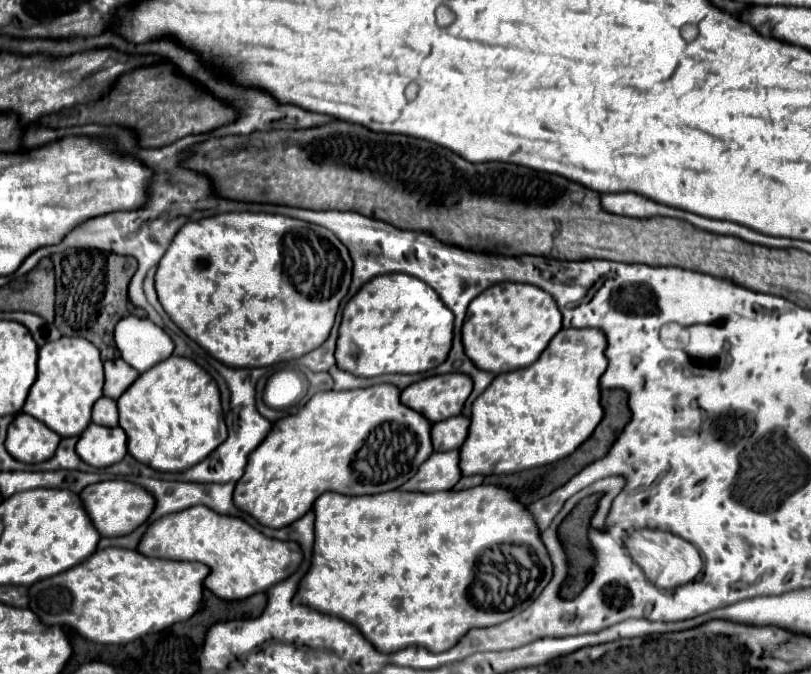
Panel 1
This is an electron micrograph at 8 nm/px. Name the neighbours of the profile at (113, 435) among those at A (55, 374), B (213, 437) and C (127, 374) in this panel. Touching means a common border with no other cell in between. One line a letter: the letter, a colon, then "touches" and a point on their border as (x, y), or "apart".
A: touches (85, 429)
B: touches (126, 437)
C: apart

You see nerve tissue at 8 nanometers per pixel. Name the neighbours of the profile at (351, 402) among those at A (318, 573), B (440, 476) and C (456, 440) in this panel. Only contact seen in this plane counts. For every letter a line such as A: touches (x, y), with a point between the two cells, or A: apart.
A: touches (352, 495)
B: touches (416, 472)
C: touches (431, 437)

